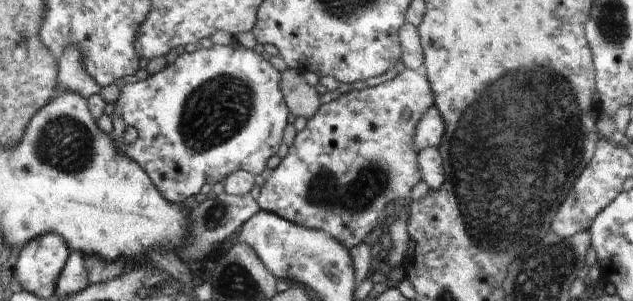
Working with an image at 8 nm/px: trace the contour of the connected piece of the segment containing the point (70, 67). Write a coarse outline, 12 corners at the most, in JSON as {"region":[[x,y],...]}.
{"region":[[77,47],[59,58],[59,92],[83,98],[101,87],[86,71]]}

